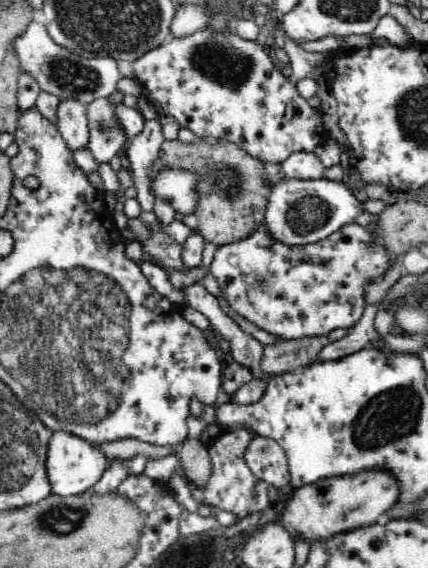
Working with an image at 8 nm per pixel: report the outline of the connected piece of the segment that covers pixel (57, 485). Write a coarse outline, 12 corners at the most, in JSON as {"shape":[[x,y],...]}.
{"shape":[[54,430],[45,460],[56,497],[89,491],[107,470],[88,440]]}

